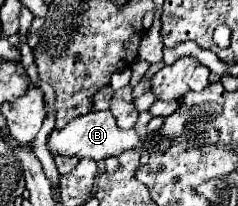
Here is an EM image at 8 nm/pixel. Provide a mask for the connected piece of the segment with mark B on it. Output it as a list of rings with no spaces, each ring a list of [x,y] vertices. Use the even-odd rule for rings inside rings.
[[[92,110],[86,116],[78,116],[76,120],[68,122],[62,130],[54,130],[48,136],[48,148],[50,152],[60,152],[62,156],[76,156],[76,158],[92,158],[92,160],[104,160],[110,156],[120,156],[124,150],[158,150],[166,152],[168,150],[168,140],[160,136],[160,132],[146,132],[144,138],[136,134],[136,130],[122,130],[116,124],[116,118],[112,116],[110,110],[106,112],[96,112]]]

